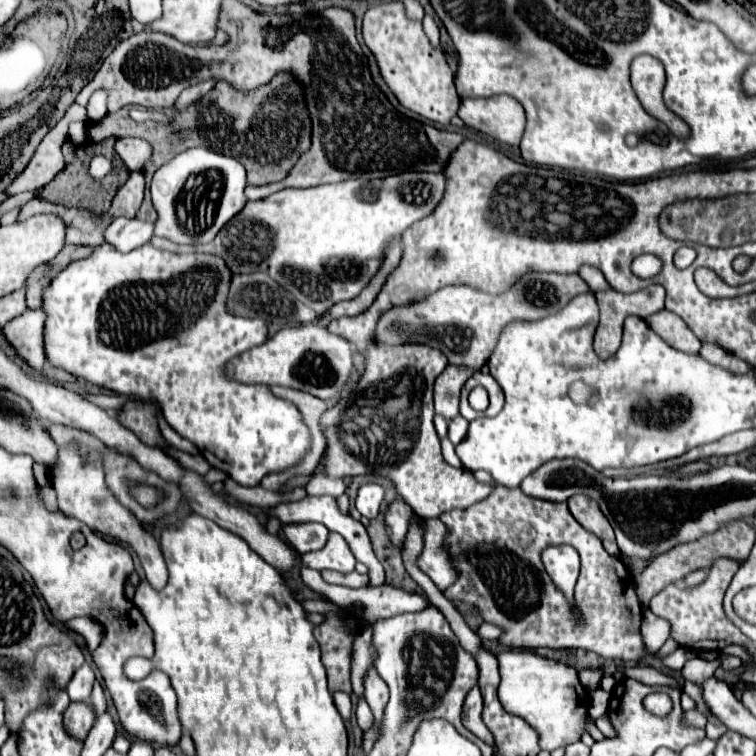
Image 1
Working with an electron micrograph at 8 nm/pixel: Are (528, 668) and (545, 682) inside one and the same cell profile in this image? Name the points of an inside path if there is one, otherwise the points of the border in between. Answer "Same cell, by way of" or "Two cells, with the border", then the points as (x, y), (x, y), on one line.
Same cell, by way of (548, 678)

